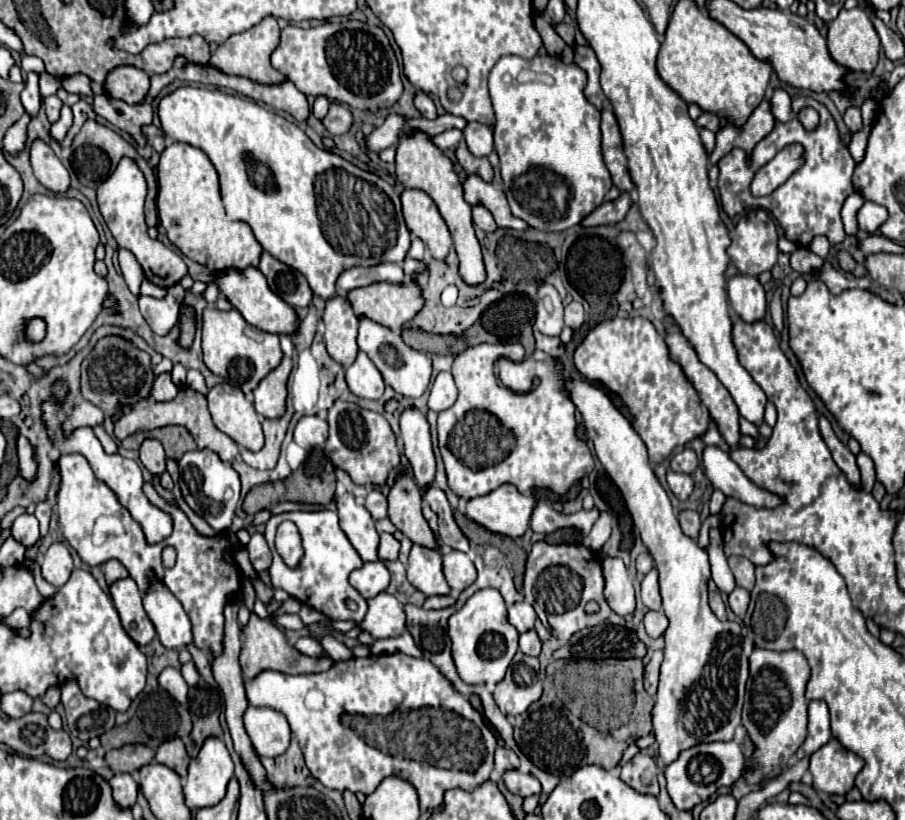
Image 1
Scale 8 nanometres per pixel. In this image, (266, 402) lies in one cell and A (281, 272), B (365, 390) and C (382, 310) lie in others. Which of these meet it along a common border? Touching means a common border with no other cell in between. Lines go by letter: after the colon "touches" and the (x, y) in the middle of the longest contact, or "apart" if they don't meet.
A: apart
B: apart
C: apart

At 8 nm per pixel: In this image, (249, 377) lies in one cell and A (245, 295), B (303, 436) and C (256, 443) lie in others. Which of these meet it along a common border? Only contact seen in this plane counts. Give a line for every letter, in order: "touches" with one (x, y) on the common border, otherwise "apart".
A: touches (252, 324)
B: apart
C: touches (237, 387)

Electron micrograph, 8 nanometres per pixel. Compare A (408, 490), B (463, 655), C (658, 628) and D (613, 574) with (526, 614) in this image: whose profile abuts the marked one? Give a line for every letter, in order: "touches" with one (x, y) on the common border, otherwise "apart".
A: apart
B: touches (510, 622)
C: apart
D: apart

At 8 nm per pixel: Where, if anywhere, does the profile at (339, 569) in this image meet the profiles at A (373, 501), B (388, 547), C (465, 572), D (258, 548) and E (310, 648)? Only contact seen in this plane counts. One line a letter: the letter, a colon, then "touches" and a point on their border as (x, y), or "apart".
A: apart
B: apart
C: apart
D: touches (269, 549)
E: apart

